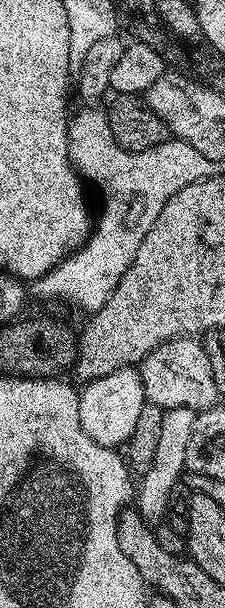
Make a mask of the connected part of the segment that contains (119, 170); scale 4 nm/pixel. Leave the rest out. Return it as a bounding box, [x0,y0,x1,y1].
[41,105,209,313]

